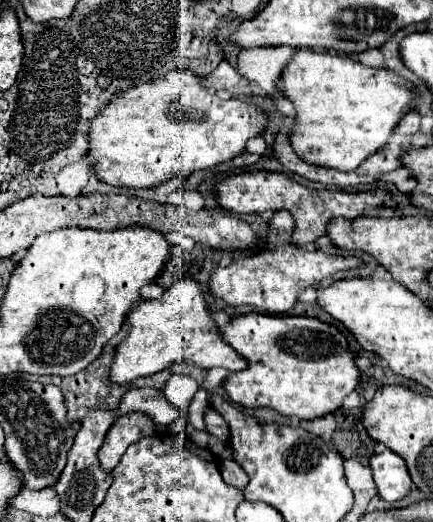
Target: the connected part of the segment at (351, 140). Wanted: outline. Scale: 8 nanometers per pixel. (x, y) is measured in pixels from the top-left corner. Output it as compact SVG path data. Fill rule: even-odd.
M299 48L281 72L281 92L295 108L291 148L309 164L355 170L367 156L385 146L403 114L417 104L411 82L383 68L369 68L341 54Z

